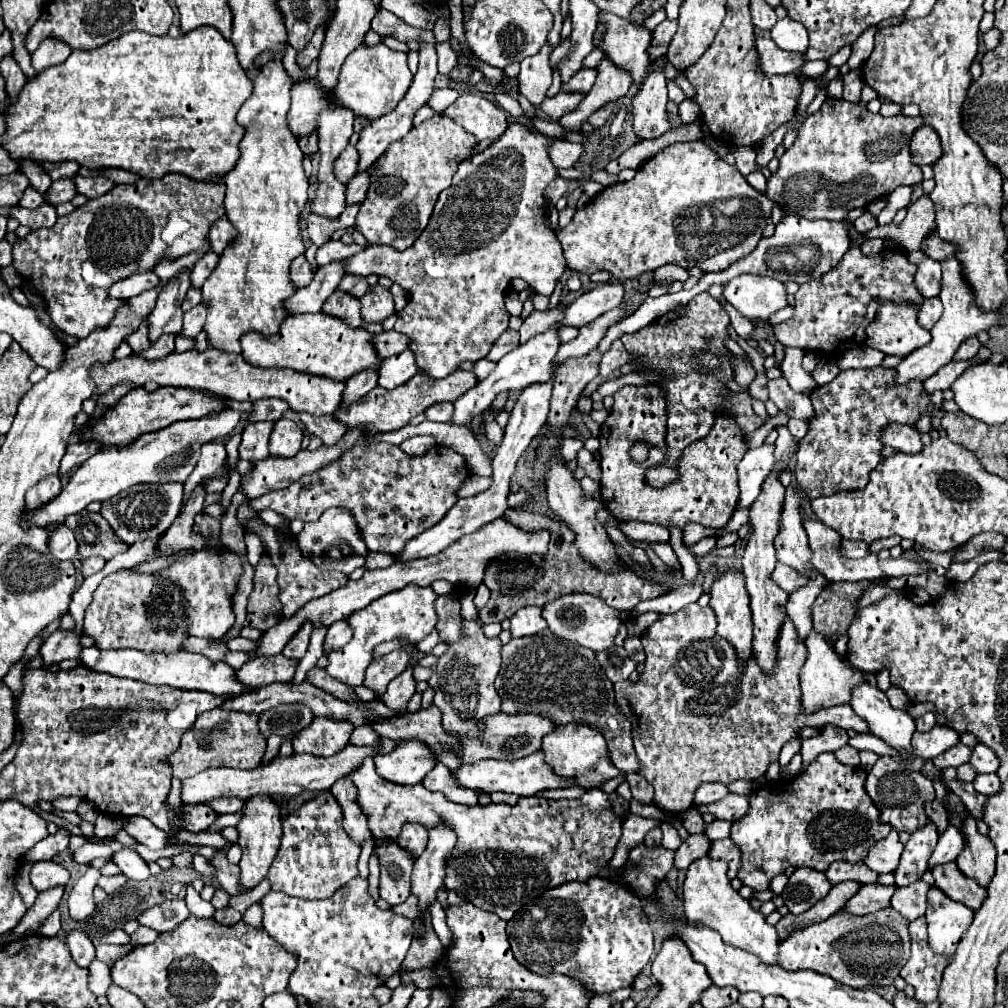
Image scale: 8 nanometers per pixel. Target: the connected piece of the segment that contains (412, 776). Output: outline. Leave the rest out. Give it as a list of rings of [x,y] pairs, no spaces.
[[[420,740],[402,742],[394,752],[374,758],[376,772],[384,780],[402,786],[422,782],[424,774],[430,772],[434,764],[436,762],[430,758],[430,748]]]

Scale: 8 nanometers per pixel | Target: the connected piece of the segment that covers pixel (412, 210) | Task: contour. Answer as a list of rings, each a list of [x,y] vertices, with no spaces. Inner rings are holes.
[[[436,114],[430,120],[422,122],[420,126],[412,126],[410,134],[388,146],[388,150],[378,158],[376,168],[370,170],[370,188],[364,204],[360,206],[358,218],[356,218],[356,228],[364,232],[366,240],[370,244],[388,244],[398,250],[410,248],[416,238],[422,234],[426,228],[430,214],[434,210],[434,204],[438,200],[438,194],[446,190],[452,184],[452,178],[458,170],[458,164],[474,154],[478,140],[468,134],[460,124],[456,124],[452,118],[444,114]]]

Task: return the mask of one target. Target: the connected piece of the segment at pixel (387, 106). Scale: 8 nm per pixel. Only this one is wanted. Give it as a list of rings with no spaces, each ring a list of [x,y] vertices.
[[[384,44],[378,46],[358,46],[342,64],[338,86],[332,94],[332,102],[354,110],[356,116],[364,118],[380,118],[394,110],[394,106],[402,100],[406,90],[410,88],[412,72],[408,70],[408,56],[404,52],[394,52]]]

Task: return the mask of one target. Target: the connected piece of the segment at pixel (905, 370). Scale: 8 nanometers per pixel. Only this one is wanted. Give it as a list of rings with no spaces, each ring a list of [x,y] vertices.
[[[956,258],[942,260],[940,264],[942,264],[942,290],[940,290],[938,298],[944,304],[944,316],[930,330],[932,342],[918,348],[918,350],[914,350],[912,354],[904,356],[904,360],[894,368],[896,370],[896,378],[894,378],[896,384],[904,386],[904,384],[908,384],[912,380],[924,382],[926,378],[936,374],[942,366],[946,366],[952,360],[954,352],[964,342],[964,338],[976,336],[982,330],[998,326],[998,322],[1002,318],[1002,312],[982,312],[982,310],[978,310],[978,306],[974,302],[974,296],[968,292],[970,288],[966,286],[966,282],[964,282],[964,278],[960,274],[960,264],[958,264]]]

